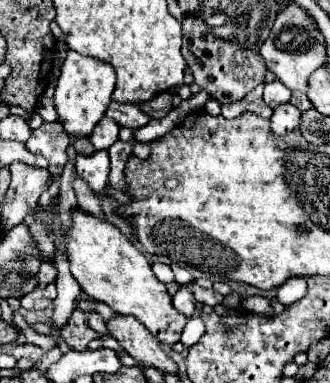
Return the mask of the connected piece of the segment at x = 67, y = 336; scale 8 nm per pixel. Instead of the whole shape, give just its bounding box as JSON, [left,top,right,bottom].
[61,309,99,351]

